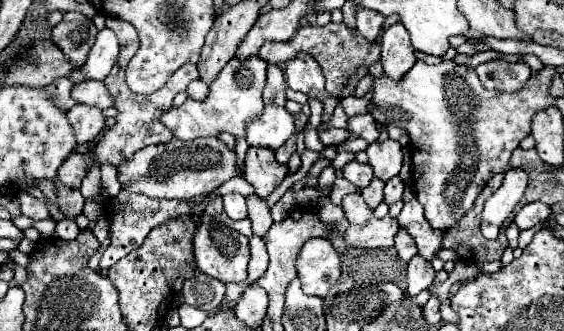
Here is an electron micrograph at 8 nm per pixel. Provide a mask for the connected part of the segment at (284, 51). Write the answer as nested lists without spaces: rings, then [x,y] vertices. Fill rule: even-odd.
[[[329,23],[325,27],[319,27],[319,25],[307,25],[307,27],[301,27],[293,39],[285,41],[285,43],[271,43],[267,41],[261,51],[259,51],[259,57],[267,63],[275,63],[275,65],[285,65],[287,61],[291,61],[291,57],[295,57],[297,53],[307,53],[311,55],[323,69],[323,75],[327,79],[325,83],[325,89],[337,97],[337,99],[343,99],[343,97],[349,97],[355,93],[355,87],[357,83],[367,75],[367,69],[377,63],[381,59],[381,45],[379,43],[369,43],[365,41],[359,33],[353,37],[351,31],[347,29],[345,23]]]

